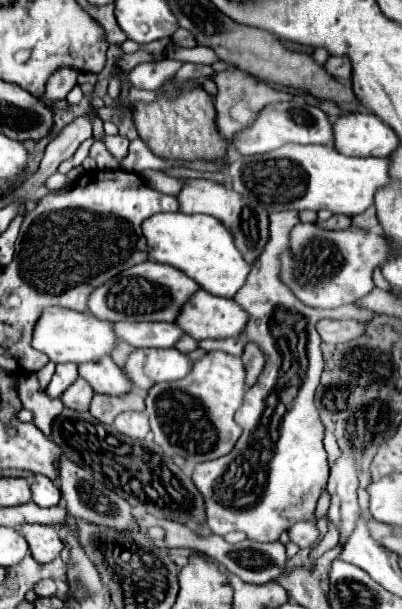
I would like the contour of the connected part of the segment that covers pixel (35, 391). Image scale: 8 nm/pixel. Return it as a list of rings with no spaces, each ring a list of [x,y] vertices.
[[[22,373],[18,375],[18,393],[24,403],[24,409],[34,413],[34,425],[40,427],[46,435],[50,435],[52,419],[62,411],[60,397],[50,397],[46,389],[40,387],[36,373]]]

